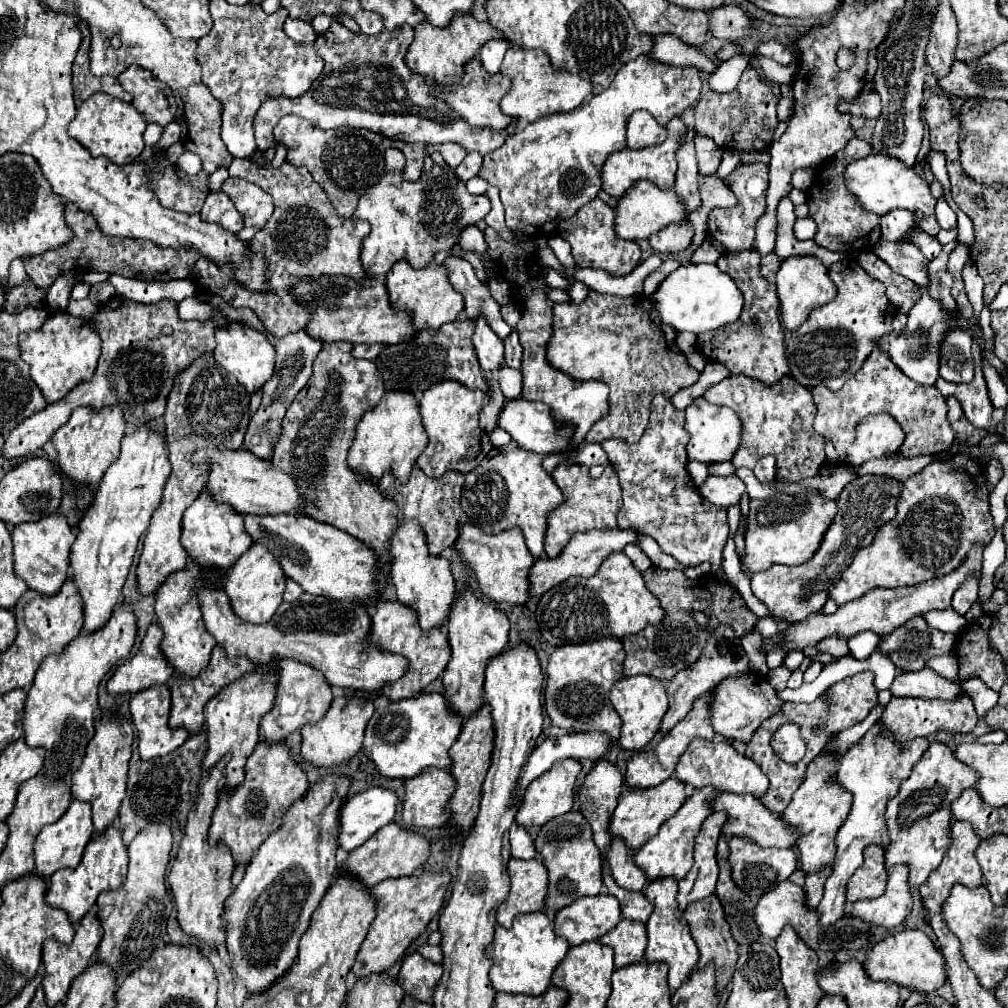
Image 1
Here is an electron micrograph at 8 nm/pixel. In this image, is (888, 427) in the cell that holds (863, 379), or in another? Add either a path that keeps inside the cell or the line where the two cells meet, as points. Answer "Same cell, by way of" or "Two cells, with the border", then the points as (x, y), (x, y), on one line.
Two cells, with the border (844, 462), (846, 452), (854, 443), (858, 422), (874, 414), (890, 414), (900, 424), (905, 434), (905, 440), (900, 448), (900, 452)

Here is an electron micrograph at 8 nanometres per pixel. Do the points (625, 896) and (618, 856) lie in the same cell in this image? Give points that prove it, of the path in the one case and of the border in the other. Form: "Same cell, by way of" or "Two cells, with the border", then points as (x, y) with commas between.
Two cells, with the border (607, 863), (609, 863), (611, 875), (614, 877), (615, 883), (618, 884), (619, 887), (627, 888), (631, 891), (643, 891)

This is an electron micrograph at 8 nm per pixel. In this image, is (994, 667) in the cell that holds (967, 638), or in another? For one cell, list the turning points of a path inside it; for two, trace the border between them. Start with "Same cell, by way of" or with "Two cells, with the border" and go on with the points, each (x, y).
Same cell, by way of (982, 640), (994, 659)

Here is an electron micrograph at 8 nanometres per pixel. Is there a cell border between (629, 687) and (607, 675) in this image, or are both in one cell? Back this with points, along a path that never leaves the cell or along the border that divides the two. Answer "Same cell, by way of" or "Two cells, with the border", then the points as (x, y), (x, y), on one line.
Two cells, with the border (617, 742), (620, 737), (621, 718), (614, 706), (612, 706), (609, 695), (614, 684), (618, 680), (623, 679), (623, 675)

